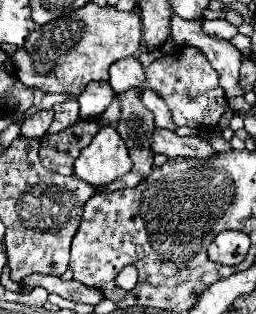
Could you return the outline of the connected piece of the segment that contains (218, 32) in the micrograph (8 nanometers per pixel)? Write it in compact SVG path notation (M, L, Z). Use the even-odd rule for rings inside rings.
M225 18L205 20L205 22L203 22L203 28L205 28L205 32L215 34L215 36L221 36L221 38L227 38L227 40L231 40L231 38L237 34L237 26L233 26L233 24L231 24L229 20L225 20Z

